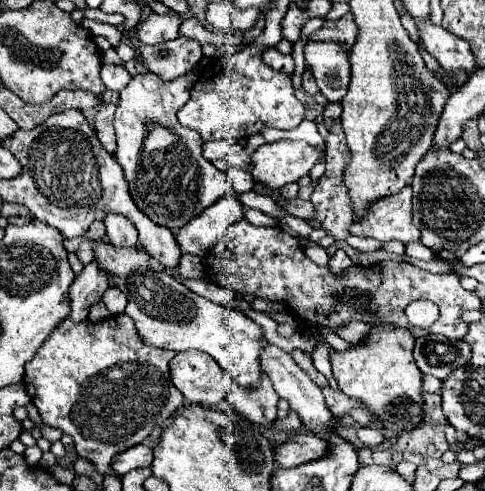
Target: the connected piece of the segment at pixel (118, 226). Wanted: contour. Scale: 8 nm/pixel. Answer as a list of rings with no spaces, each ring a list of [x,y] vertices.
[[[105,217],[105,229],[109,241],[115,247],[137,247],[137,231],[133,229],[131,221],[125,221],[125,217]]]

